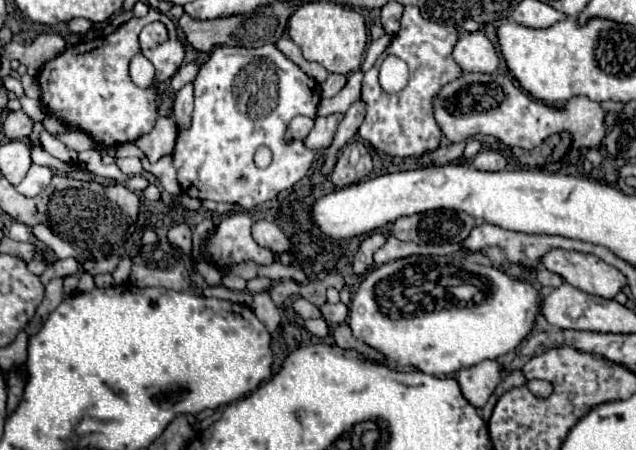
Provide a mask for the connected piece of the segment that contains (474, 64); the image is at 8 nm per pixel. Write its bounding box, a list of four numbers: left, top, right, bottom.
[453,31,499,73]

